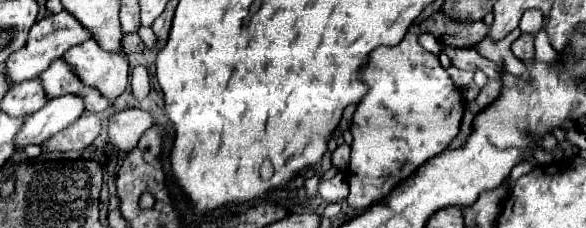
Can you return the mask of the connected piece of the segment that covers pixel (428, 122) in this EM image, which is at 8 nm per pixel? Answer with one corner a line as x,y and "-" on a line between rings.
403,38
401,44
393,48
377,48
367,66
361,70
363,82
369,86
367,96
359,102
353,122
349,126
353,134
351,142
351,162
349,162
349,186
351,192
347,196
347,202
355,210
365,210
371,204
379,202
379,198
385,198
387,192
391,192
401,180
411,176
415,168
419,168
425,160
441,154
449,142
459,134
463,110
465,110
465,98
451,82
447,70
441,68
439,58
435,58
431,52
423,50
417,42
417,38

